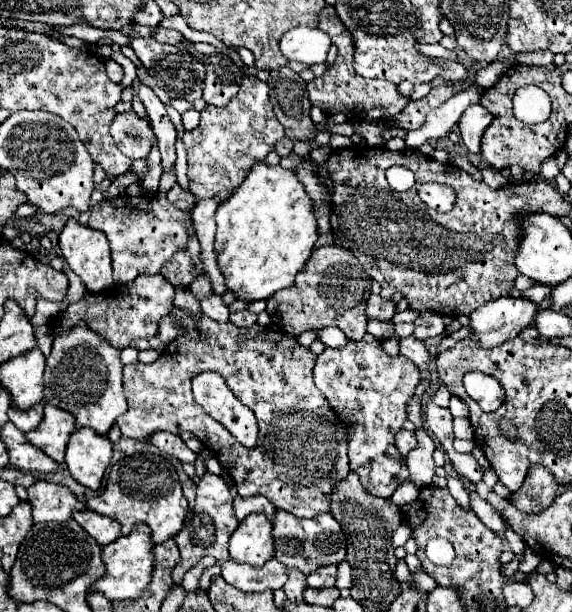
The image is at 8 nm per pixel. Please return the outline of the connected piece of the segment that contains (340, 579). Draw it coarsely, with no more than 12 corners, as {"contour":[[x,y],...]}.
{"contour":[[349,562],[337,564],[339,590],[351,588]]}

